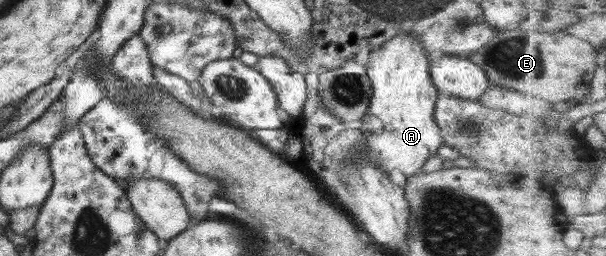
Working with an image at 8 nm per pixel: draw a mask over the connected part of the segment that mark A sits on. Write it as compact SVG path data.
M399 33L385 41L380 47L373 49L367 56L365 65L366 75L369 77L371 94L367 110L359 119L358 130L363 138L363 153L365 159L374 165L374 168L390 175L392 170L400 171L404 178L420 173L428 157L436 154L436 149L443 144L439 127L433 118L434 102L438 96L436 88L432 85L428 73L428 58L419 44L417 35L413 33Z

